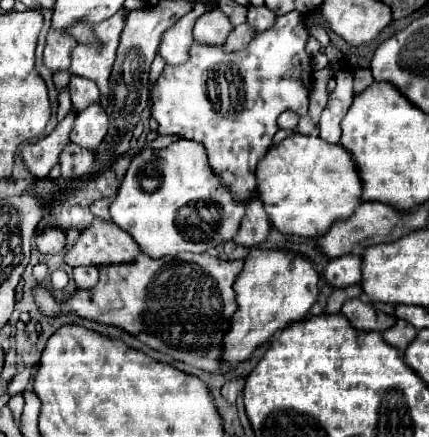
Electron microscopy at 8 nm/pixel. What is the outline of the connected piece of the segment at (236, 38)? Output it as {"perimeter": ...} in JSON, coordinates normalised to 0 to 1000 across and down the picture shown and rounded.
{"perimeter":[[[576,53],[552,57],[552,62],[534,76],[529,98],[520,98],[520,112],[524,112],[524,117],[552,117],[552,112],[566,112],[566,108],[585,94],[590,80],[594,80],[594,66],[590,66],[585,57],[576,57]]]}

